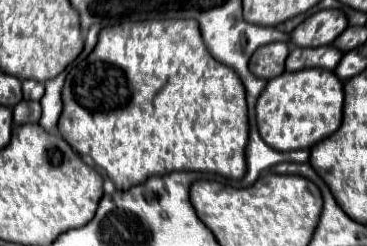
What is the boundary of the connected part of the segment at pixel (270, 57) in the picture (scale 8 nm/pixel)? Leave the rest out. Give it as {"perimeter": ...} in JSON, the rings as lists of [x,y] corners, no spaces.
{"perimeter":[[[269,43],[253,53],[249,69],[253,75],[261,79],[273,79],[285,71],[287,55],[289,55],[287,43]]]}

